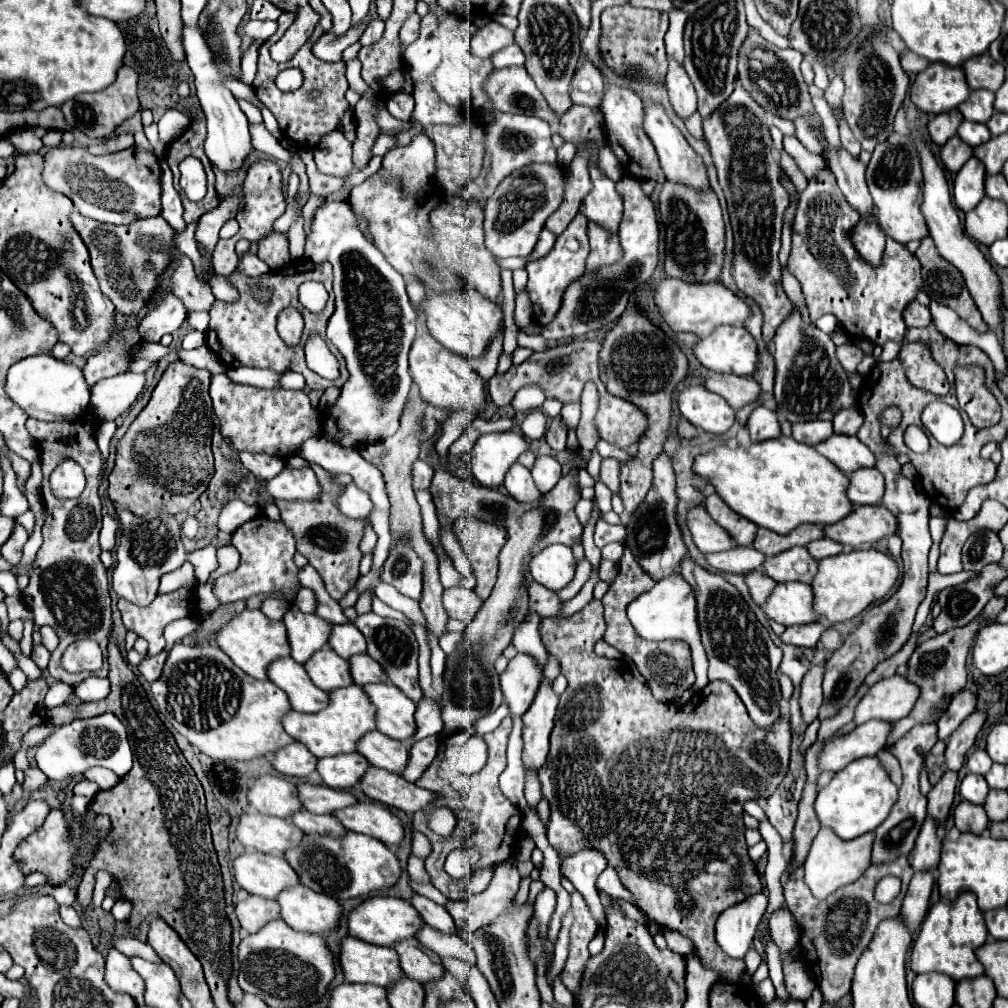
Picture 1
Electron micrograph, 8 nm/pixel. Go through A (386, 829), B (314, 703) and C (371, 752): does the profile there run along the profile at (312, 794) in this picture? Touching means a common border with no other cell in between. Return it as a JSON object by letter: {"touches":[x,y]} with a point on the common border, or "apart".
{"A":{"touches":[344,807]},"B":"apart","C":"apart"}

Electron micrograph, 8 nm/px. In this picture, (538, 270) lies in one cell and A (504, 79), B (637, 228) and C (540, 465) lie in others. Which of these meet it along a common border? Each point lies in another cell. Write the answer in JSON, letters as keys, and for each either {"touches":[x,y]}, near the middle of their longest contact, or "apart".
{"A":"apart","B":{"touches":[561,299]},"C":"apart"}

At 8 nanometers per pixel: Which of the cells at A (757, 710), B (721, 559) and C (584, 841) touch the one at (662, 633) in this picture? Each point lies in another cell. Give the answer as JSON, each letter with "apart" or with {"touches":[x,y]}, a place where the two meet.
{"A":{"touches":[697,622]},"B":"apart","C":{"touches":[701,689]}}

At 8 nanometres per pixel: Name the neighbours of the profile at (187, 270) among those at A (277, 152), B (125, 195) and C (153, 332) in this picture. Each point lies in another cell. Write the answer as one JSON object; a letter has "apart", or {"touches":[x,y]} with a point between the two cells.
{"A":"apart","B":"apart","C":{"touches":[180,298]}}

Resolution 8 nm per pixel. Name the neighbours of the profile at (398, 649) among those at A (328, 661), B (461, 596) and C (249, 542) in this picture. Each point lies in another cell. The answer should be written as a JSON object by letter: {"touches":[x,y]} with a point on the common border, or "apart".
{"A":"apart","B":"apart","C":"apart"}

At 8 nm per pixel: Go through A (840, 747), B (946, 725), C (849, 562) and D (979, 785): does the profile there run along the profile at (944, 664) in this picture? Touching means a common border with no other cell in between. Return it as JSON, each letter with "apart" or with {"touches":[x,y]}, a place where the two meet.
{"A":{"touches":[887,735]},"B":{"touches":[948,704]},"C":"apart","D":"apart"}

